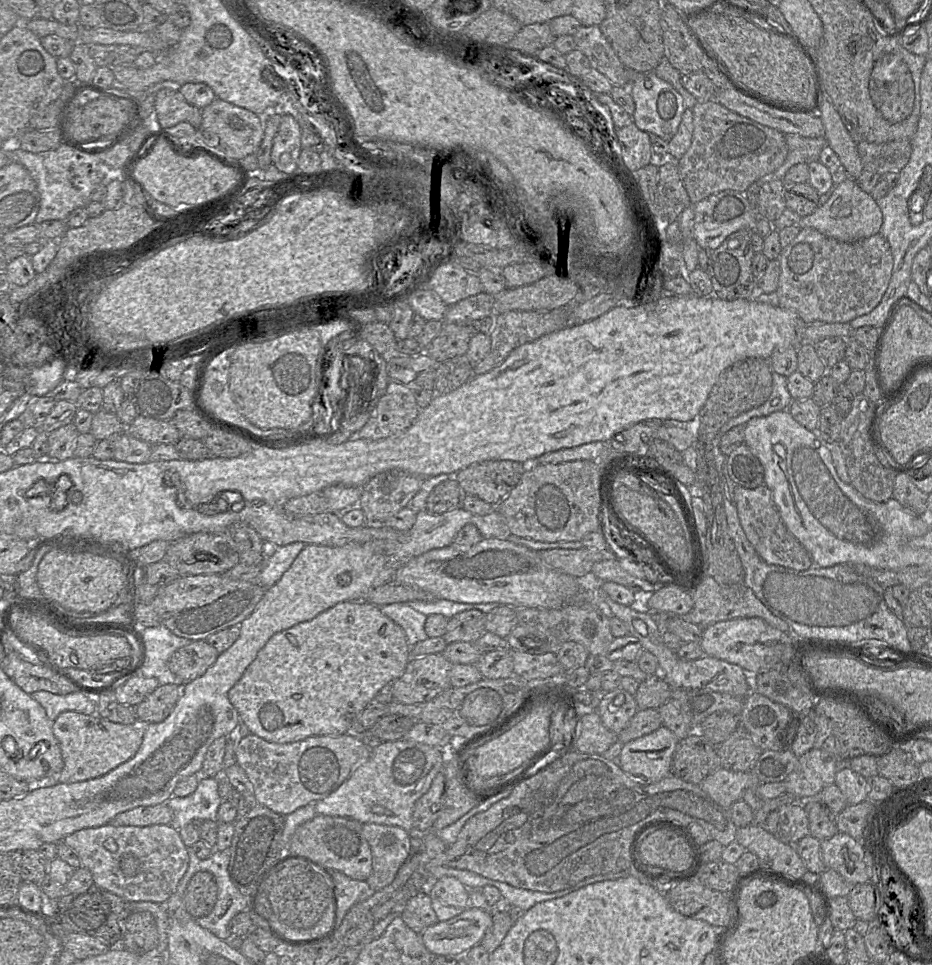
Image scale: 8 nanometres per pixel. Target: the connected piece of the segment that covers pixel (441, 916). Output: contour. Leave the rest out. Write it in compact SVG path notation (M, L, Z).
M455 877L438 879L429 896L439 921L449 920L469 907L469 889Z

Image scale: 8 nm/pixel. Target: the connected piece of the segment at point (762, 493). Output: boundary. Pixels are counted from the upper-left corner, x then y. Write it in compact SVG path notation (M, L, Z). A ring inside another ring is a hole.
M765 484L753 489L736 485L734 498L741 526L762 560L768 564L798 571L812 567L813 560L810 554L785 526L773 501L771 490Z

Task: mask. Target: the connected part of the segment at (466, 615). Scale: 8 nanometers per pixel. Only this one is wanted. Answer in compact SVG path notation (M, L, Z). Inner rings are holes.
M466 610L448 619L446 632L442 636L446 642L476 642L486 631L486 614L479 610Z

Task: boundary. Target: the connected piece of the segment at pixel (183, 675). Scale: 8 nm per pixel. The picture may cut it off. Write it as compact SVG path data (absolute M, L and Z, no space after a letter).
M205 640L192 641L171 655L168 667L181 683L188 683L202 676L219 654Z

